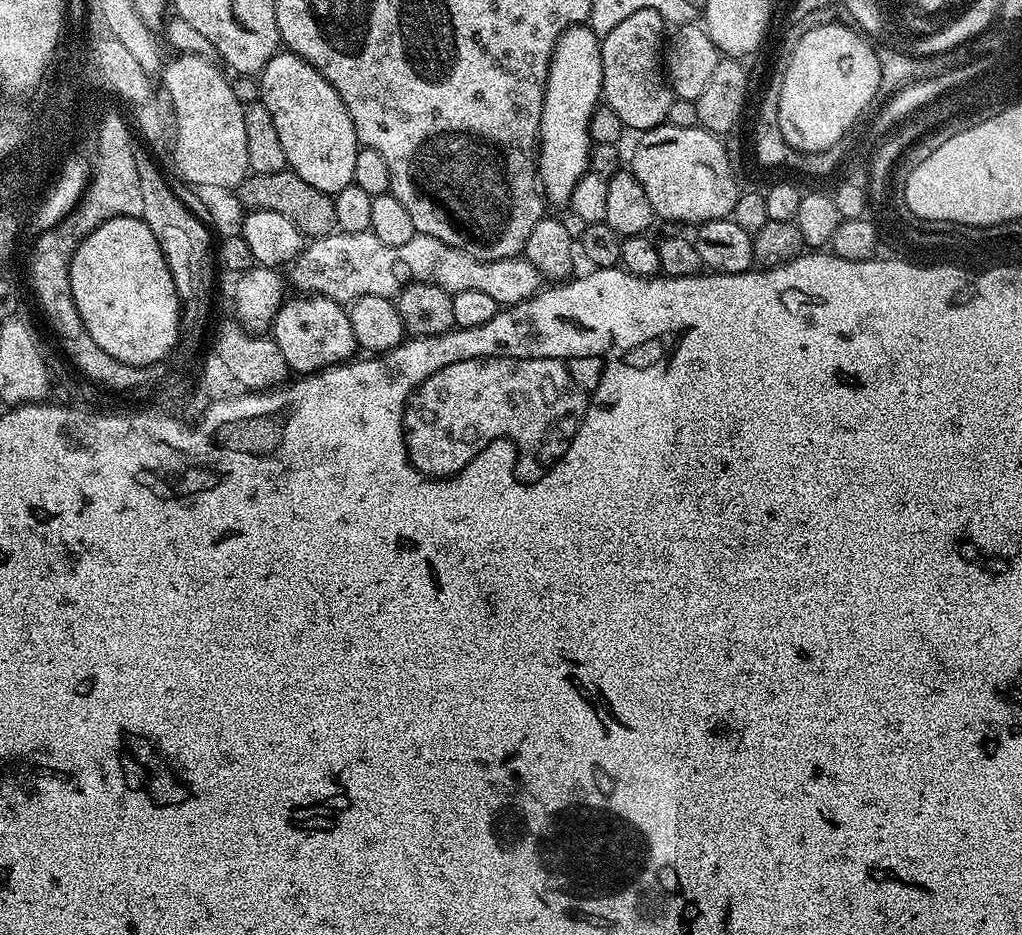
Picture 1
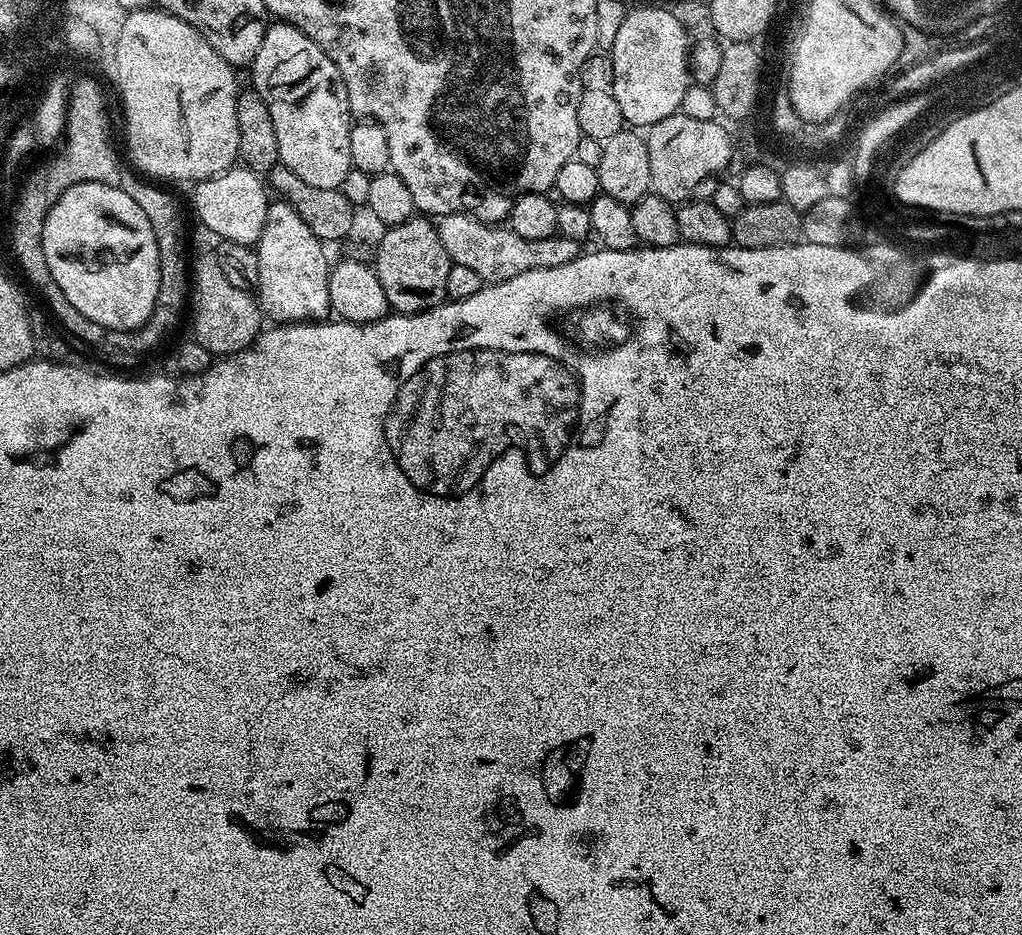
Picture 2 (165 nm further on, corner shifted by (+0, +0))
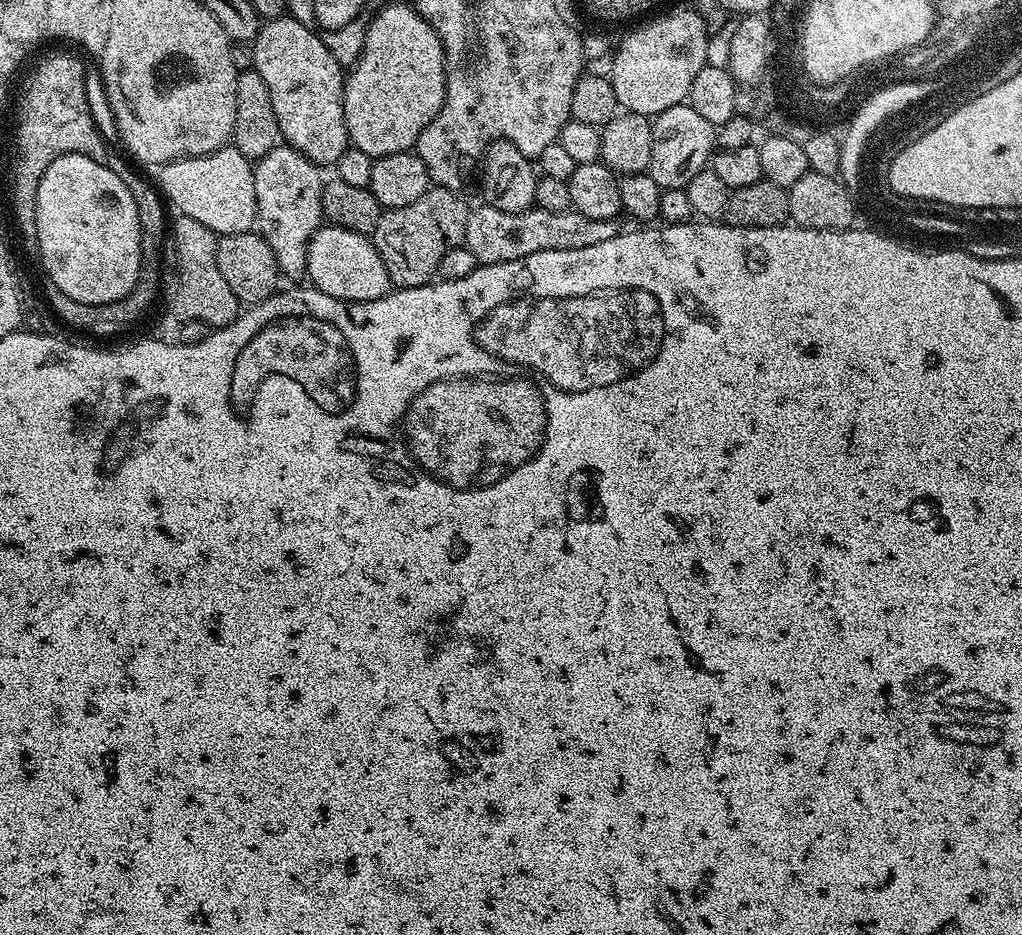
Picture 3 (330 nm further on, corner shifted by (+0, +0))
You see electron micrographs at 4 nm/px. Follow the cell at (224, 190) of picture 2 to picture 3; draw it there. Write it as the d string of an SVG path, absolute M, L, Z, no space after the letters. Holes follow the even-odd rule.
M234 146L219 148L205 156L171 160L159 172L159 191L171 207L173 204L177 208L179 215L202 222L202 226L220 236L253 231L256 224L254 164Z

